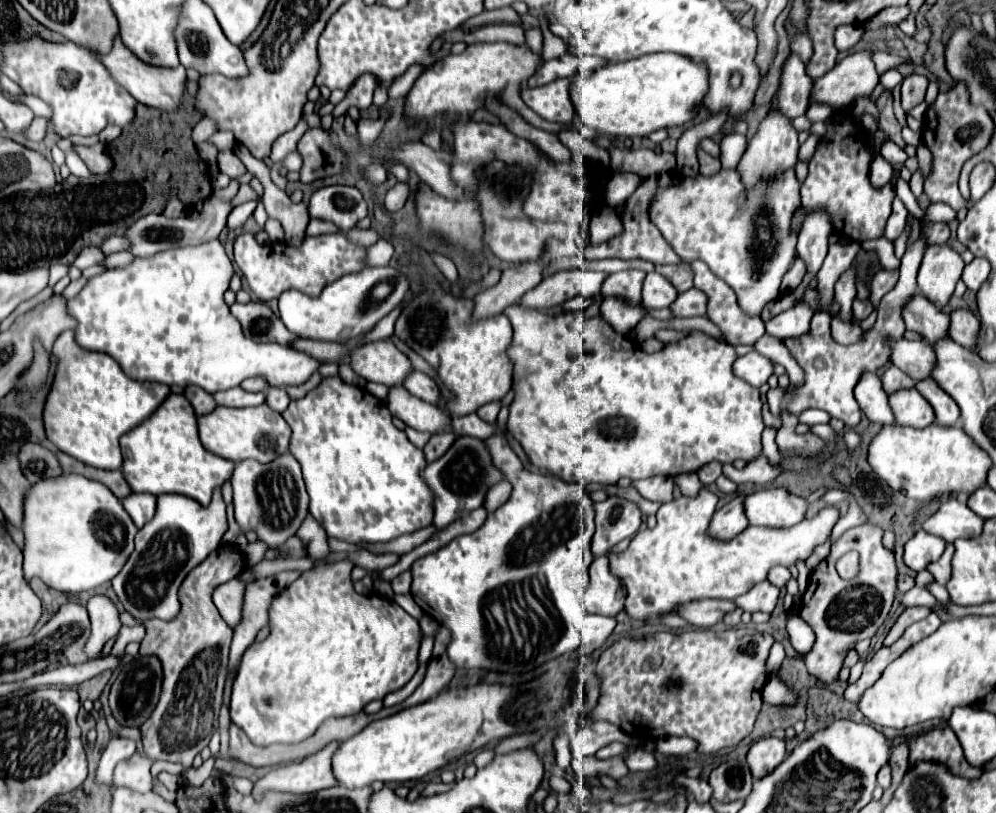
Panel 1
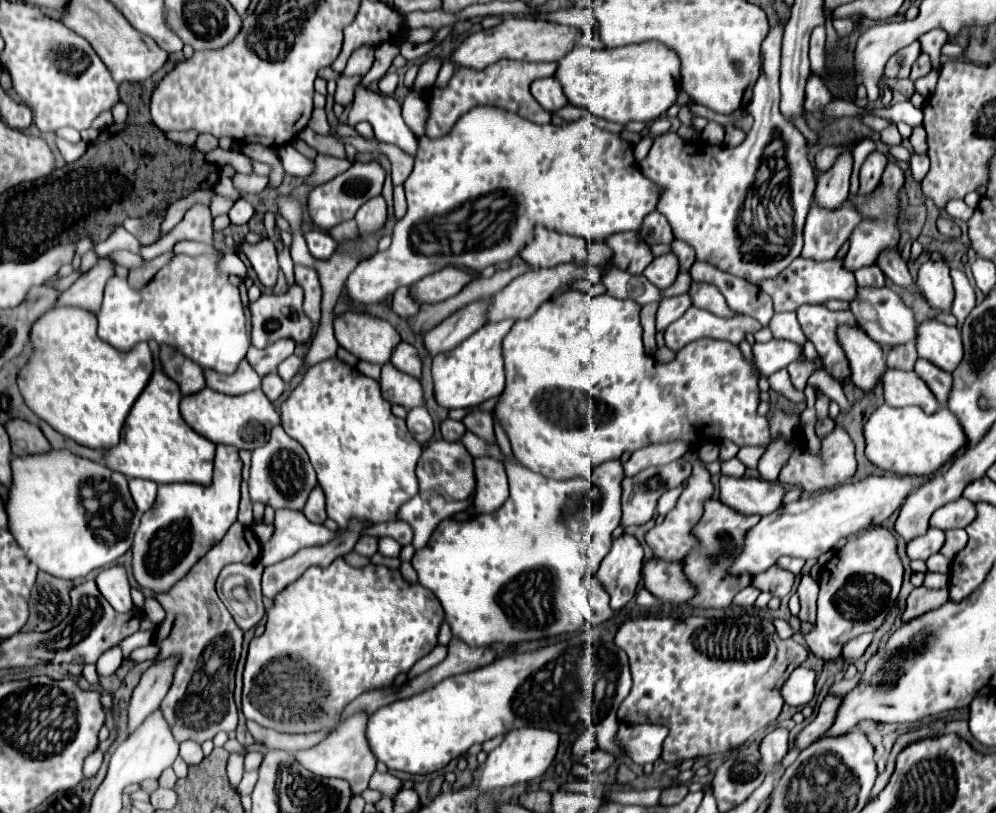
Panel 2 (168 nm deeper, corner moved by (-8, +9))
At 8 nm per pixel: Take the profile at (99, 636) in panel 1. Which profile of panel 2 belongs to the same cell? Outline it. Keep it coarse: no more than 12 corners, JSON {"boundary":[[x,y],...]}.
{"boundary":[[124,566],[104,568],[96,576],[98,590],[114,610],[132,608]]}

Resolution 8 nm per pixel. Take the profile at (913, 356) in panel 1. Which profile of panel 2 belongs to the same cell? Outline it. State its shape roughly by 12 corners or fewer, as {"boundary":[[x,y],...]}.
{"boundary":[[858,288],[858,326],[878,344],[916,340],[916,320],[900,296]]}

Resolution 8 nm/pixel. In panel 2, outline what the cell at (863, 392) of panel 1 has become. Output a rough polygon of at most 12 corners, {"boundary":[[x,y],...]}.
{"boundary":[[836,328],[852,382],[870,392],[886,372],[880,344],[860,328]]}

